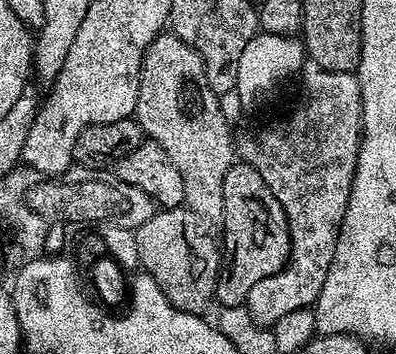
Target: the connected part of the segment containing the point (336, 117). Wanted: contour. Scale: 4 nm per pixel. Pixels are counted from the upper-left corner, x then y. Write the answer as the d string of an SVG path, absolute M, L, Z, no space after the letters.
M308 60L305 61L304 65L301 66L298 71L298 79L299 78L300 99L297 100L296 107L294 107L281 122L272 122L265 130L260 130L257 134L248 134L245 138L237 137L234 142L239 157L243 159L243 161L249 162L262 176L262 180L266 180L270 192L278 200L278 204L284 210L284 216L288 221L288 235L292 241L292 251L288 254L288 263L286 263L284 269L279 270L274 276L266 276L266 280L258 280L258 284L254 284L254 288L250 288L250 292L248 293L246 307L250 316L253 318L256 325L267 328L275 326L278 320L282 320L282 316L287 316L290 312L298 312L299 310L307 310L315 307L318 296L322 292L322 284L326 284L326 272L332 263L334 248L336 247L336 241L340 235L340 225L344 219L346 204L350 200L350 192L352 191L352 181L356 175L356 153L360 151L360 135L362 131L360 128L359 77L357 77L355 73L330 72L326 68L322 68L318 64L311 62L311 60Z

